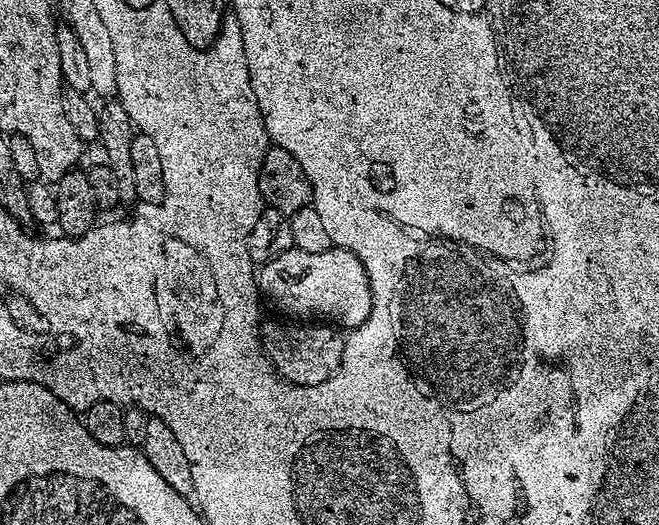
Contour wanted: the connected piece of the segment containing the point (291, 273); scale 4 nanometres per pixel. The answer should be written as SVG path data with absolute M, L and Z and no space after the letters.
M339 246L318 254L295 247L286 250L259 265L258 283L261 293L267 299L269 296L288 318L319 318L351 330L366 322L372 309L368 272L354 253Z

